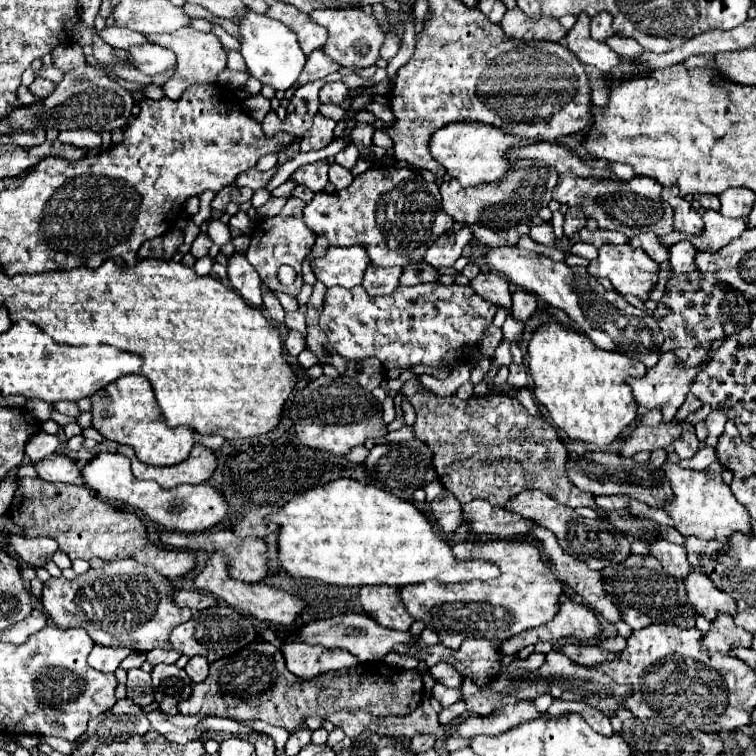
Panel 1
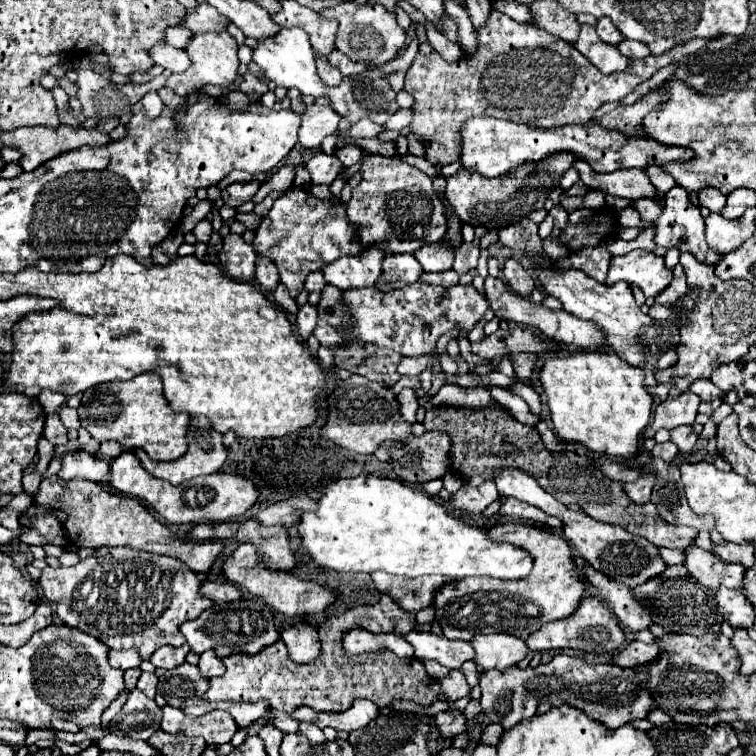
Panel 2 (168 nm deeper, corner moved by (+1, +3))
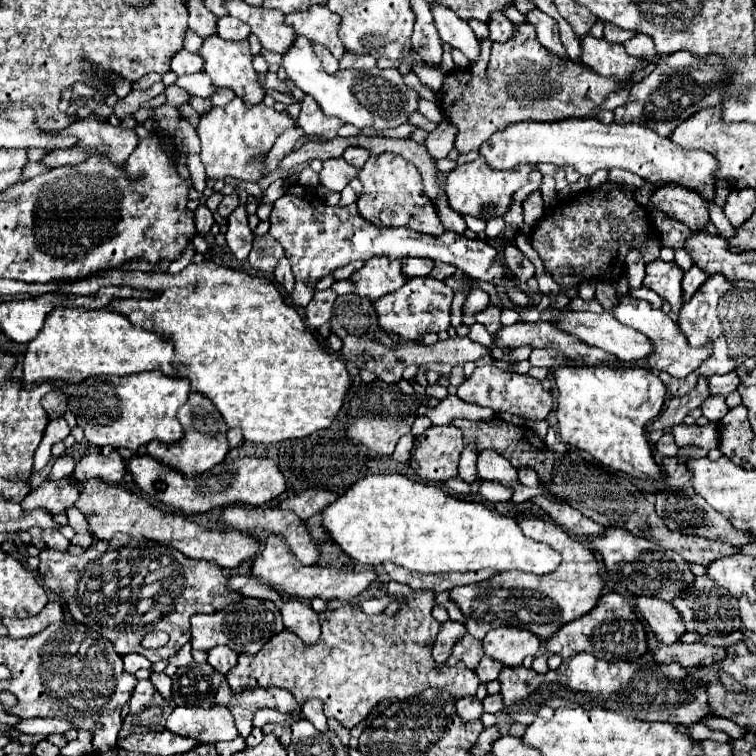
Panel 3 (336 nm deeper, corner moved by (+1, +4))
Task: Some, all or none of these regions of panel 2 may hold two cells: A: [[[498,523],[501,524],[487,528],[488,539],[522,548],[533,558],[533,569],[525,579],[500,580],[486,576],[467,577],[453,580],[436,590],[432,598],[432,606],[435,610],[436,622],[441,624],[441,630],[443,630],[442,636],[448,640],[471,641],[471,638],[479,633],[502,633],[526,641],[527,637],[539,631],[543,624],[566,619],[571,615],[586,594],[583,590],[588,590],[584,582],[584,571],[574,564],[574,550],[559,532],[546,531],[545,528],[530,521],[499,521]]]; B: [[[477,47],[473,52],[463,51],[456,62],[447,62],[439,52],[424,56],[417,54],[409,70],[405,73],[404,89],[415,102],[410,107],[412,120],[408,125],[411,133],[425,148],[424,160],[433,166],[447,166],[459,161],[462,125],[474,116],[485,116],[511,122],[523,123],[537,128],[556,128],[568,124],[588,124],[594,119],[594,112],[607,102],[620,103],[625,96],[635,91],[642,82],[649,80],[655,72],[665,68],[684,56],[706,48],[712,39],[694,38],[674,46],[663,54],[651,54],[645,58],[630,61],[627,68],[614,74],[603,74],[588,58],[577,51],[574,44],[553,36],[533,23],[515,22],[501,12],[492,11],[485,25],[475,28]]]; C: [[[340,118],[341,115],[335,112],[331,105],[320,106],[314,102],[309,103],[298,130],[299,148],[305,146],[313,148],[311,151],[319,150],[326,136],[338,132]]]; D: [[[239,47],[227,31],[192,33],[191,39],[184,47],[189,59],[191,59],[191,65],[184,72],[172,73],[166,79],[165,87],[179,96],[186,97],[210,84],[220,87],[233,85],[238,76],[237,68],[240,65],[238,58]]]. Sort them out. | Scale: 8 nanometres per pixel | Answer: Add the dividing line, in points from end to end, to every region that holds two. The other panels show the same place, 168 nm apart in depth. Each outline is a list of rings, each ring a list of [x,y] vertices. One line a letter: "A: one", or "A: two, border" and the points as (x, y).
A: one
B: one
C: one
D: one

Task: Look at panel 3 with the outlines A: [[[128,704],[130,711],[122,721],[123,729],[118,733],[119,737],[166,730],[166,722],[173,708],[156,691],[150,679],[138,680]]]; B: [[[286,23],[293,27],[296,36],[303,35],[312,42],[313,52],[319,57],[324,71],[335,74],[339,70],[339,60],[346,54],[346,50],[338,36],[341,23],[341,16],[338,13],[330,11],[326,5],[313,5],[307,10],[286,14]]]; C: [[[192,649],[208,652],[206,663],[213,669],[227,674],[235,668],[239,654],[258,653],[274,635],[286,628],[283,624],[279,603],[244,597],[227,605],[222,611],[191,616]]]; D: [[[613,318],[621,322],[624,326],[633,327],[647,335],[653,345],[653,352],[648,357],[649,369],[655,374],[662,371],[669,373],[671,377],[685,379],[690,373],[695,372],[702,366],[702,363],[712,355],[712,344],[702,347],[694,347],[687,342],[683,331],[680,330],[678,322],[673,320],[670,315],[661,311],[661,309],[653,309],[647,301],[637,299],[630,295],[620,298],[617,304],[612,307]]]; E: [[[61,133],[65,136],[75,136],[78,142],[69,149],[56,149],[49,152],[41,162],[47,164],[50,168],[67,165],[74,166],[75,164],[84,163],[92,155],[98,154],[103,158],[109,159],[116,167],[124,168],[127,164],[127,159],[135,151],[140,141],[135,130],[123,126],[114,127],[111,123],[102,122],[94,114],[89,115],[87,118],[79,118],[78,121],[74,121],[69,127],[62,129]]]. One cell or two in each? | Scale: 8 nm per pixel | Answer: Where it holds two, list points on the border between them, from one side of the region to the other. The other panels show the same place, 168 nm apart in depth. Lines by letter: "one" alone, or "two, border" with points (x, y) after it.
A: one
B: two, border (312, 43), (316, 41), (321, 43), (338, 60)
C: two, border (208, 652), (214, 646), (222, 644), (229, 646), (238, 654)
D: one
E: one

